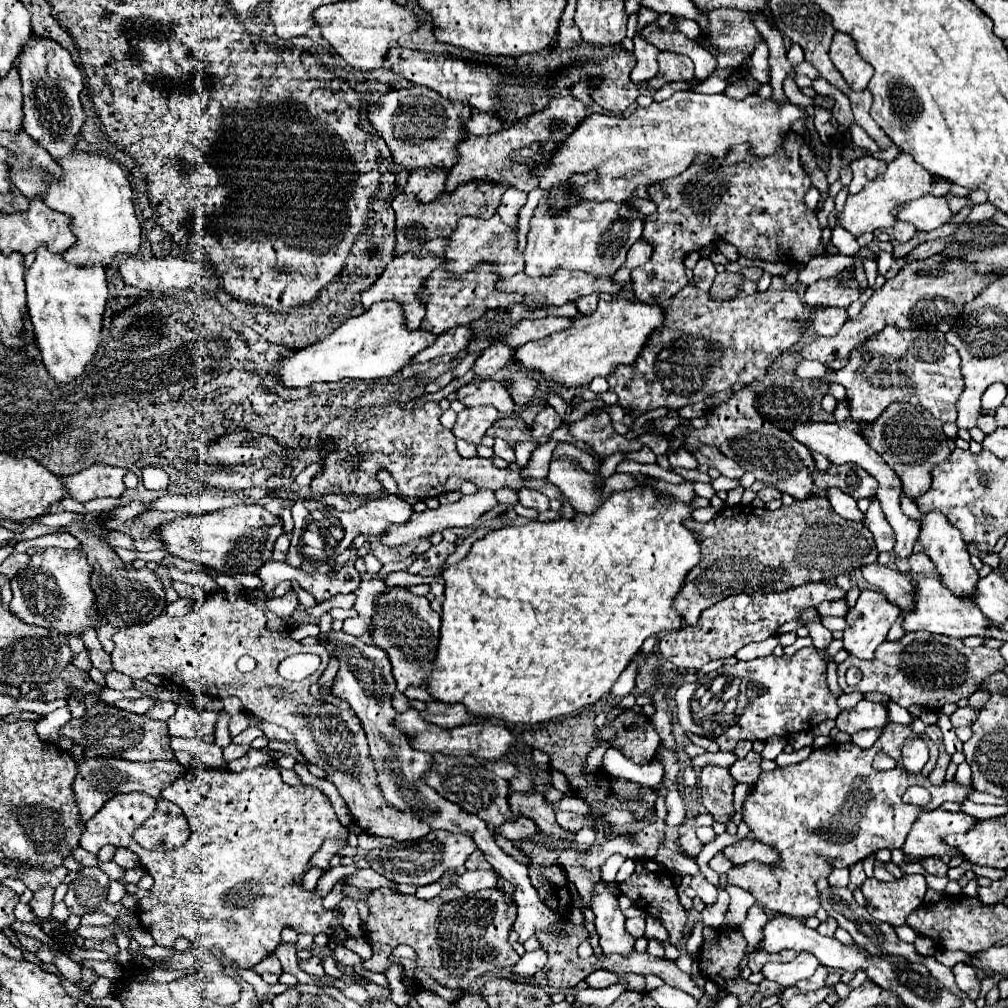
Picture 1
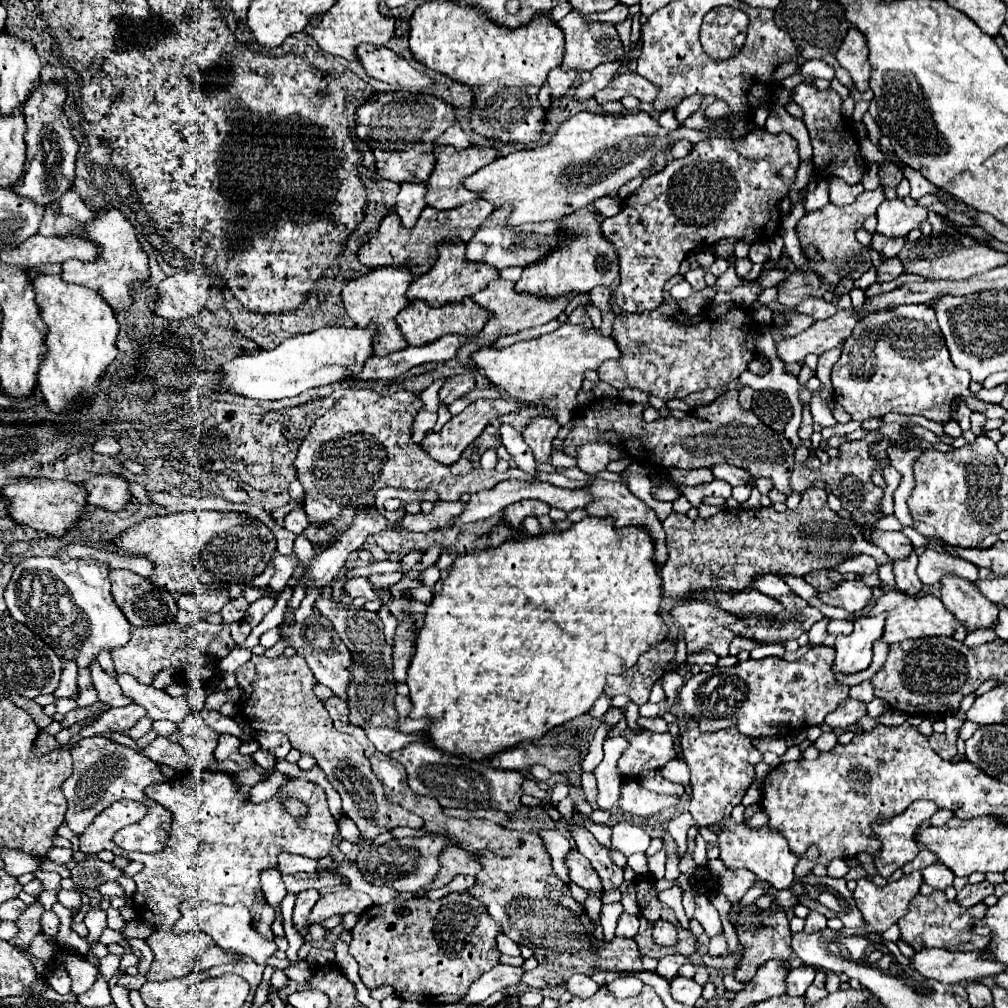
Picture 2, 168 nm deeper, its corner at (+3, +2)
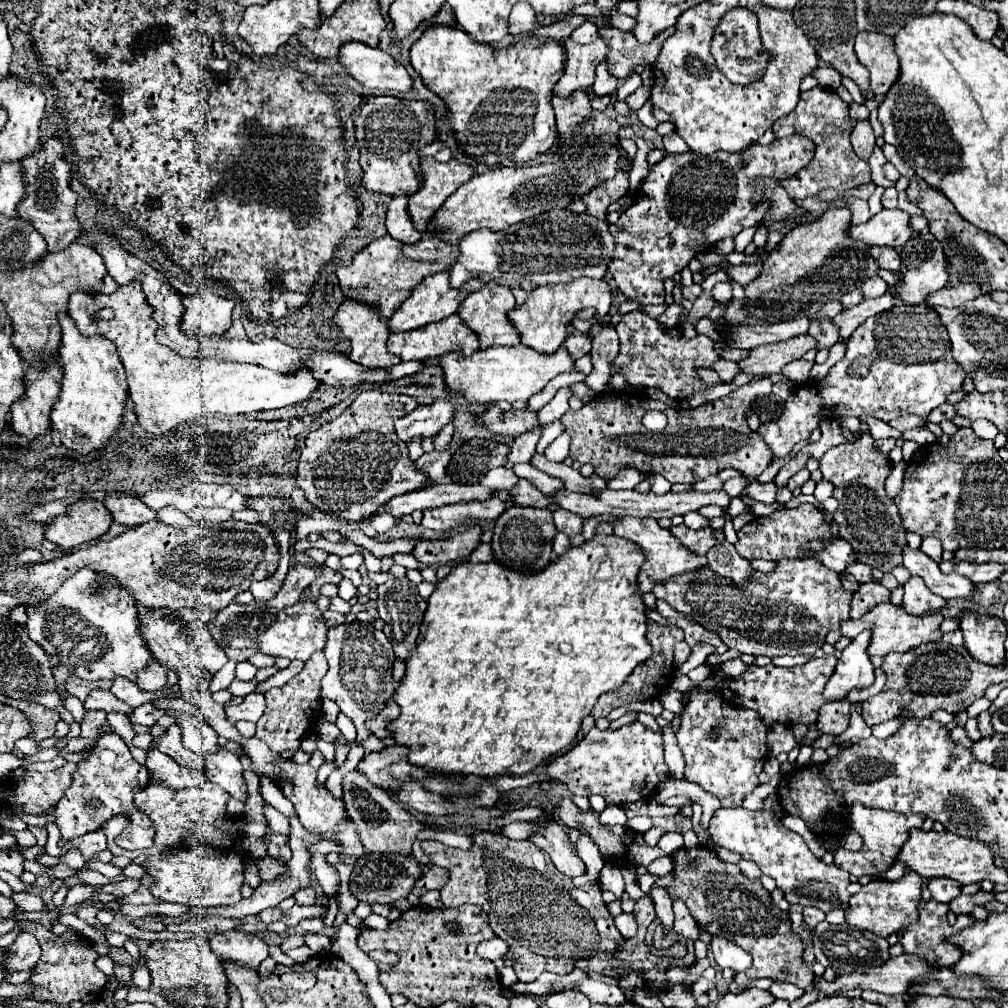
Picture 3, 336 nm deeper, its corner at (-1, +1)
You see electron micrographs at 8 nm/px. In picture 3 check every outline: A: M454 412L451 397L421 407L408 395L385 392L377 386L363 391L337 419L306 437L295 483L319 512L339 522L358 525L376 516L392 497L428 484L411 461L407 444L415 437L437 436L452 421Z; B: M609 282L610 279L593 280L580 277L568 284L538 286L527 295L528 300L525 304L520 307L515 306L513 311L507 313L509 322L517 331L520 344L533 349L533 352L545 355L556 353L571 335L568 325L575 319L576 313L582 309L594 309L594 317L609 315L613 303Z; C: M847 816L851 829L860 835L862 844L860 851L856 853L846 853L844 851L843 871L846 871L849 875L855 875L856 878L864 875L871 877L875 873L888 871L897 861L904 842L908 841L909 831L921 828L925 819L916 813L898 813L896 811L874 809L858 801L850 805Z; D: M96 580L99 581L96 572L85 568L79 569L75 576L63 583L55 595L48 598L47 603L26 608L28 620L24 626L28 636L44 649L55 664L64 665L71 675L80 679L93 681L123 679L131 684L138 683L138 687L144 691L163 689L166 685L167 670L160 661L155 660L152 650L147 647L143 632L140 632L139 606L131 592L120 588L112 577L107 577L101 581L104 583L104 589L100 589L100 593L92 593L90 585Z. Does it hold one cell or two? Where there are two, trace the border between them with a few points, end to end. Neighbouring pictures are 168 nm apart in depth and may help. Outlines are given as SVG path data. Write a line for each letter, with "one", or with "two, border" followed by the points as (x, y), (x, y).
A: two, border (417, 404), (393, 425), (395, 435), (406, 444)
B: one
C: one
D: two, border (155, 660), (136, 677), (138, 682)

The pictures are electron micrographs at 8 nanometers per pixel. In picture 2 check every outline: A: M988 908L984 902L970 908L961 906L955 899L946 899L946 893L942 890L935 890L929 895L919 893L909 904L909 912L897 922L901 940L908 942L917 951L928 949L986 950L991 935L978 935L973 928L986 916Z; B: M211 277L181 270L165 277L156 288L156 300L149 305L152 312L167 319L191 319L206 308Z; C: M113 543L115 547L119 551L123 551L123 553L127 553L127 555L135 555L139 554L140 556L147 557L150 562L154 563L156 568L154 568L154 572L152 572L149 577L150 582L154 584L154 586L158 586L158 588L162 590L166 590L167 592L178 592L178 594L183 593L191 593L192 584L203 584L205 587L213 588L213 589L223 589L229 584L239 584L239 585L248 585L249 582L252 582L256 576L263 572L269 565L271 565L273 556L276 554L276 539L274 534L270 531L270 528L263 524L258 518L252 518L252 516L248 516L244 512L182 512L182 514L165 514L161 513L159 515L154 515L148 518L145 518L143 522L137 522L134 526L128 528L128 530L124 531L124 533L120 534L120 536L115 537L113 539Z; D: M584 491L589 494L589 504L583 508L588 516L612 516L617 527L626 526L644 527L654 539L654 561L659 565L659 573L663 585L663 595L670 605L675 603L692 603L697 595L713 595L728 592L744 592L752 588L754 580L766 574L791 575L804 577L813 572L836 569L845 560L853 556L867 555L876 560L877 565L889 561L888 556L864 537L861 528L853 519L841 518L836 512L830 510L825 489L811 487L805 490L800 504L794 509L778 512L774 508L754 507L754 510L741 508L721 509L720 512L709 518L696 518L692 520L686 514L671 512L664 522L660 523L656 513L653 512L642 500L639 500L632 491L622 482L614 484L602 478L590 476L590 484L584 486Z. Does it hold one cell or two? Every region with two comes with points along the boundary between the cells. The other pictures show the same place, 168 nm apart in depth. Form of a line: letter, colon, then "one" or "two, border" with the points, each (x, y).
A: one
B: one
C: one
D: two, border (661, 522), (666, 556), (660, 566)

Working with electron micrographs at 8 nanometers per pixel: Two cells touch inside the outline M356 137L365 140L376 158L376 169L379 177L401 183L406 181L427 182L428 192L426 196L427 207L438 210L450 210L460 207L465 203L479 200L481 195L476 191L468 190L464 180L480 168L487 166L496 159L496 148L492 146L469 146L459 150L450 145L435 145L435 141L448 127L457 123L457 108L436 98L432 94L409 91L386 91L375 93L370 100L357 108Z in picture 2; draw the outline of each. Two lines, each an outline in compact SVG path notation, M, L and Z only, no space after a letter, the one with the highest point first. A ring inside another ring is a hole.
M420 91L378 92L357 110L356 137L365 140L374 152L378 176L397 183L427 182L436 165L436 139L457 123L455 106Z
M435 145L434 154L436 155L436 165L427 181L427 207L437 208L438 210L450 210L460 207L462 204L479 200L481 195L476 193L476 191L468 190L464 180L468 175L478 172L480 168L494 161L497 157L496 148L492 146L486 148L482 146L469 146L469 148L459 150L450 145Z

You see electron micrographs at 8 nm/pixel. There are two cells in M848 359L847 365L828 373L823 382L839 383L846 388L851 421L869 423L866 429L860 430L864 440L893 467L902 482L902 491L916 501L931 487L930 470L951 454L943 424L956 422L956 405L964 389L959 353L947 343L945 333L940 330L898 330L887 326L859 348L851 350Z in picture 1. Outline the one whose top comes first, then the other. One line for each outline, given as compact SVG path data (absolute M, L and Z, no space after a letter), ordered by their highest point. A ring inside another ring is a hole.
M887 326L873 338L862 343L859 348L851 350L847 365L840 370L831 371L823 380L826 384L839 383L846 388L846 401L851 412L850 419L855 423L860 420L875 423L877 418L890 404L914 404L938 418L943 424L955 423L957 418L956 405L964 389L964 376L960 366L957 350L945 339L940 330L898 330Z
M890 404L875 423L860 430L860 433L883 461L893 467L902 482L902 491L915 501L931 487L930 470L951 454L943 422L914 404Z

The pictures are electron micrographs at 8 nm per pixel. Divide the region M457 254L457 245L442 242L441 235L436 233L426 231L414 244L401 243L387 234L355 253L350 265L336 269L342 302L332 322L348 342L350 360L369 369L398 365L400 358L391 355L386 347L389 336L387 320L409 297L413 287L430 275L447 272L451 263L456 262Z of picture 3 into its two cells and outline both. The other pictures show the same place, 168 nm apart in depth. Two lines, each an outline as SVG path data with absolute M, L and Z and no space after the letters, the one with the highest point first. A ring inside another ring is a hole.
M426 231L414 244L401 243L387 234L355 253L350 265L336 269L338 290L342 300L377 309L381 320L389 320L413 287L430 275L447 272L451 263L456 262L457 254L457 245L442 242L441 235L436 233Z
M342 300L340 307L336 310L332 318L333 325L337 327L348 342L347 353L351 361L364 368L392 368L401 362L400 358L391 355L387 351L389 330L387 320L381 320L377 309L365 307L357 304L357 301Z

